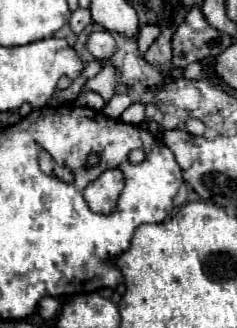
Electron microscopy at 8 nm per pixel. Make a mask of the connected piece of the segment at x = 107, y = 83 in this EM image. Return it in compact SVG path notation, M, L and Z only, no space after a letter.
M110 66L102 68L92 80L86 82L84 90L94 90L94 92L100 92L100 96L104 100L112 98L114 96L114 88L116 88L116 80L114 80L114 70Z

